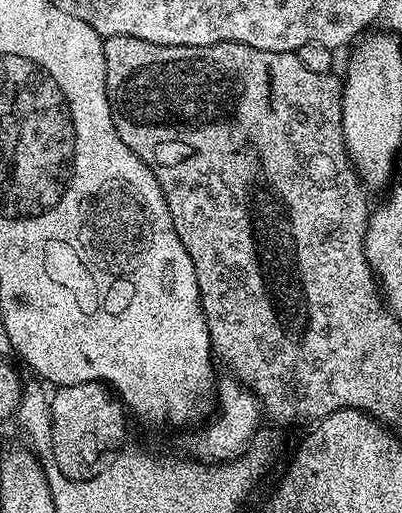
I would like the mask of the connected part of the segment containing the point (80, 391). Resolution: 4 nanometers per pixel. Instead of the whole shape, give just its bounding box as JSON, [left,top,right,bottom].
[50,381,124,480]

